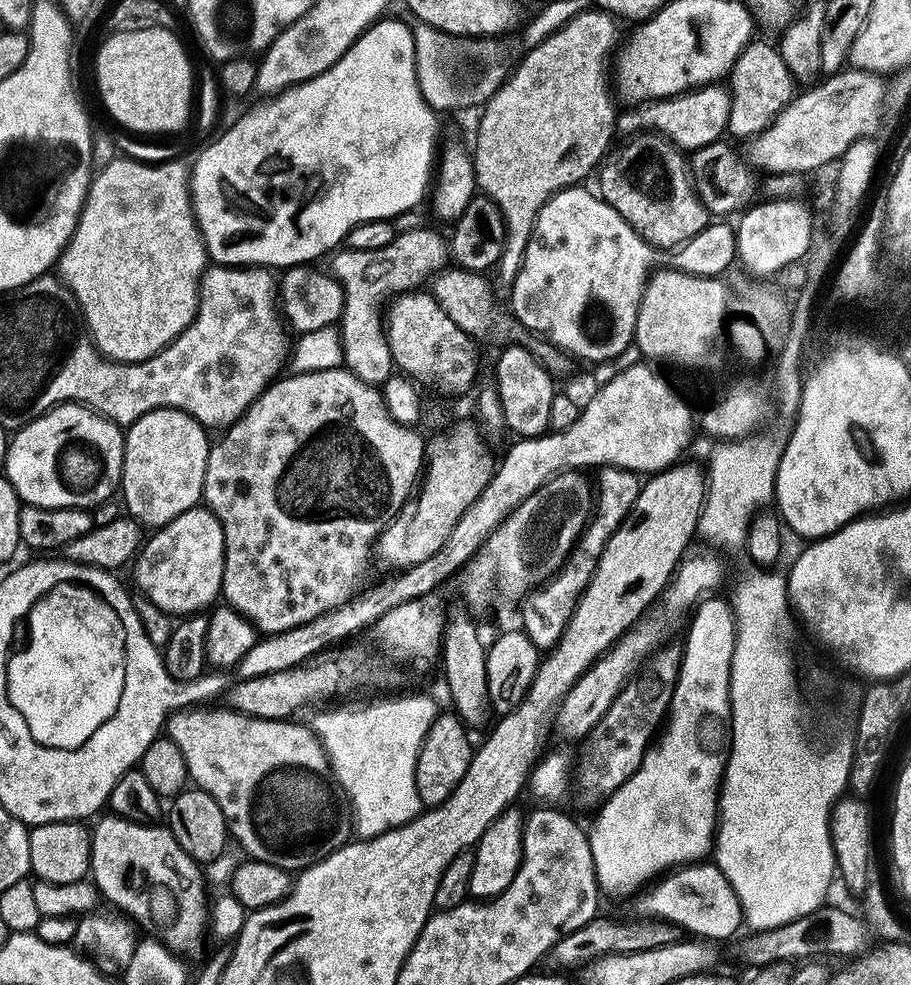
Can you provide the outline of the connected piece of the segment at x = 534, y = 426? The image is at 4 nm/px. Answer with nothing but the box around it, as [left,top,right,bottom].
[494,344,558,437]

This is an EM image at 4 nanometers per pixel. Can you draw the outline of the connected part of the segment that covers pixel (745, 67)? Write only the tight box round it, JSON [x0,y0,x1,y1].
[727,38,794,138]

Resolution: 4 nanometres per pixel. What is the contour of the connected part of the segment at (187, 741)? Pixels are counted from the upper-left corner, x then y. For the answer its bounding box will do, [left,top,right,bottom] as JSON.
[166,706,354,874]

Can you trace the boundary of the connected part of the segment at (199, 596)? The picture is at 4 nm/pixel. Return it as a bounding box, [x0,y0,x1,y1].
[131,506,224,618]

